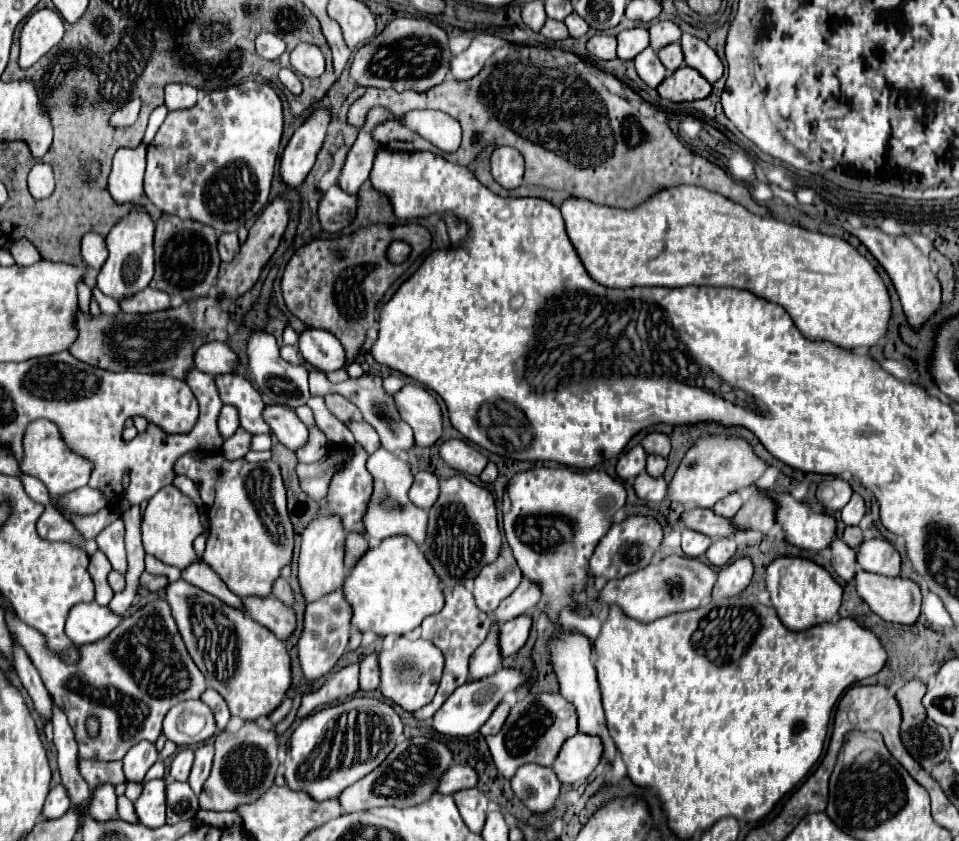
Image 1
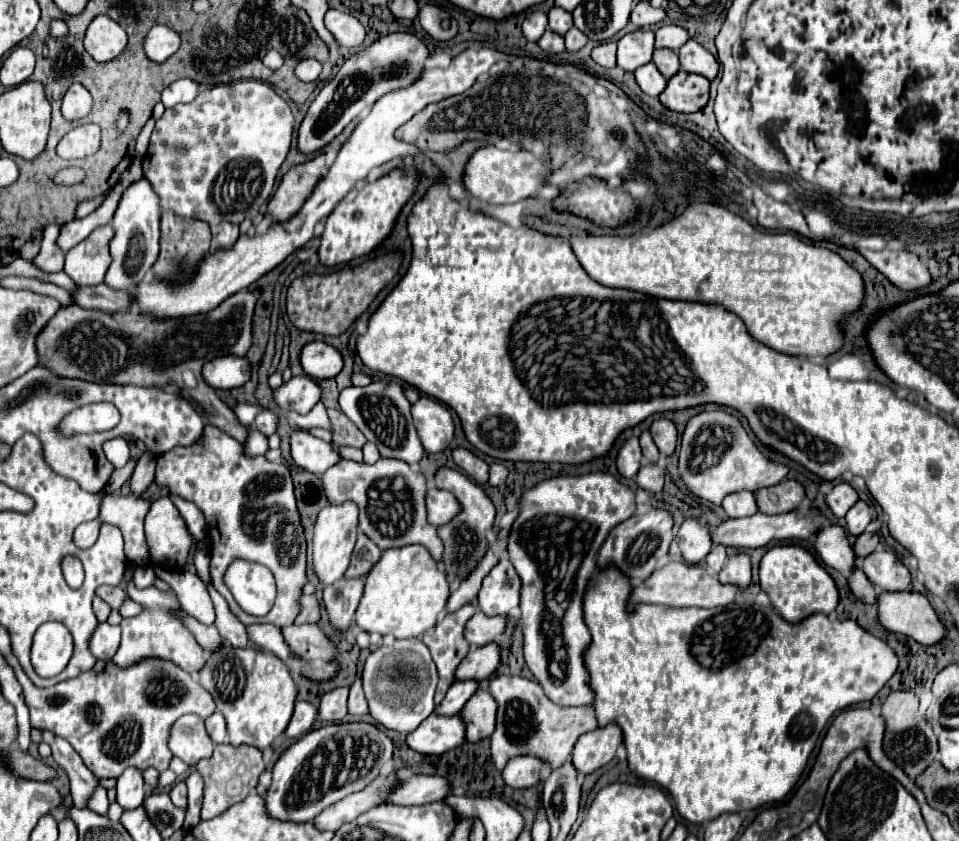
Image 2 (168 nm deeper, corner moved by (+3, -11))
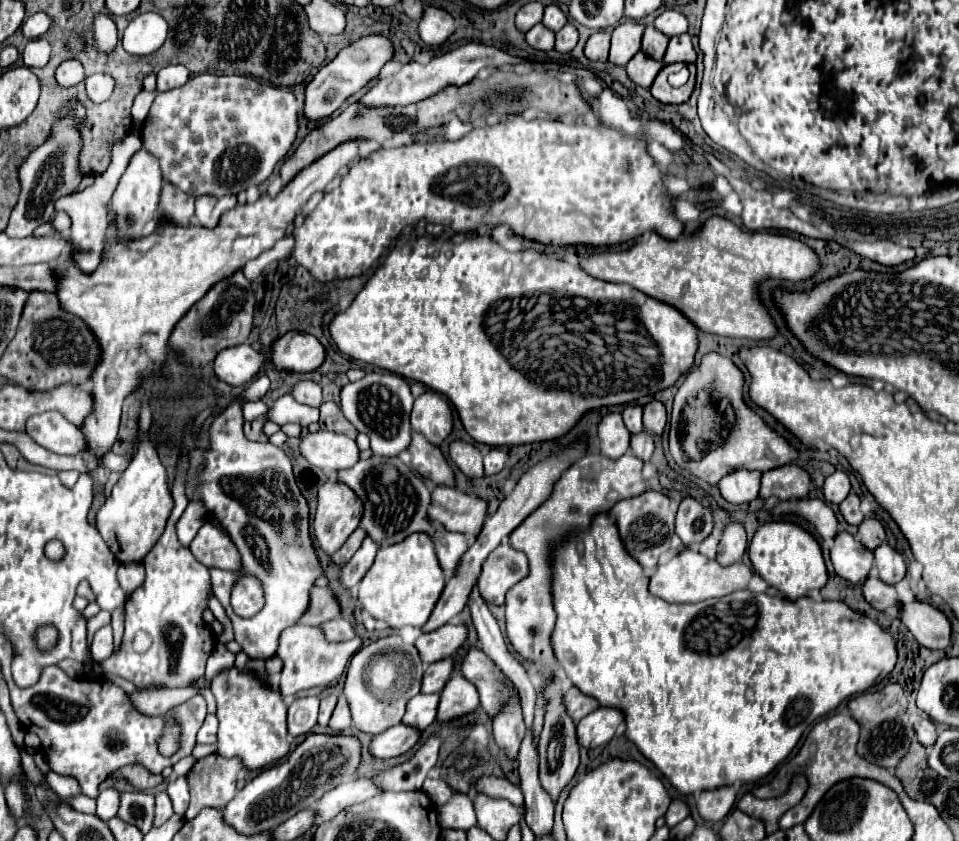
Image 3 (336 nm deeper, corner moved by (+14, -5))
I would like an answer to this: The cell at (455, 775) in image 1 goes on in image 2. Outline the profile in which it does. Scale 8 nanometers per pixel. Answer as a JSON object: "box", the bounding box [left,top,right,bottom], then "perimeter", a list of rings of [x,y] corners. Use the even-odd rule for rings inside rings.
{"box":[391,774,451,804],"perimeter":[[[413,774],[391,794],[391,804],[427,804],[451,796],[451,782],[441,776]]]}

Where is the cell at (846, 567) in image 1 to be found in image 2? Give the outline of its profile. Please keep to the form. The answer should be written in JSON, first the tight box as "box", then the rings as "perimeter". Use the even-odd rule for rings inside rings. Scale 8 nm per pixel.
{"box":[847,566,877,602],"perimeter":[[[855,566],[855,568],[851,570],[847,582],[849,582],[849,590],[851,590],[861,602],[875,602],[877,592],[875,592],[873,584],[865,578],[865,574],[863,574],[863,570],[861,570],[859,566]]]}

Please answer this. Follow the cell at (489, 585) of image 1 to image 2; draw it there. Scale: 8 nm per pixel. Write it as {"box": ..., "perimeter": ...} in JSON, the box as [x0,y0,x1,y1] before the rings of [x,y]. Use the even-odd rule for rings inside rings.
{"box":[477,560,521,616],"perimeter":[[[503,560],[483,578],[483,586],[477,594],[477,604],[487,616],[509,614],[519,606],[519,590],[521,580],[513,564],[509,560]]]}

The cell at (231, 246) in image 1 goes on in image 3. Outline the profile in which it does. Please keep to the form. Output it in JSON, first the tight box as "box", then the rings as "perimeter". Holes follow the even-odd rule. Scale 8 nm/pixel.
{"box":[196,196,236,228],"perimeter":[[[198,196],[196,198],[196,224],[204,228],[214,228],[222,212],[236,206],[236,196]]]}

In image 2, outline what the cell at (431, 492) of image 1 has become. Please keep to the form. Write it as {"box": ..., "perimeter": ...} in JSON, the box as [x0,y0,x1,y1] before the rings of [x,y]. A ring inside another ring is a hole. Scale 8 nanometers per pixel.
{"box":[425,488,459,526],"perimeter":[[[439,488],[427,490],[425,506],[427,506],[427,522],[433,526],[441,526],[441,524],[449,522],[459,510],[455,496],[451,492],[439,490]]]}

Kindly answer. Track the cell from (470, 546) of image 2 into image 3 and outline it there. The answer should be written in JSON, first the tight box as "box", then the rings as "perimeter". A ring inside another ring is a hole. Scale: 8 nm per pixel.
{"box":[408,432,454,486],"perimeter":[[[414,432],[408,452],[412,454],[412,466],[418,474],[422,474],[428,480],[434,480],[440,486],[442,484],[446,484],[446,486],[454,484],[452,468],[444,460],[440,448],[430,444],[422,434]]]}

